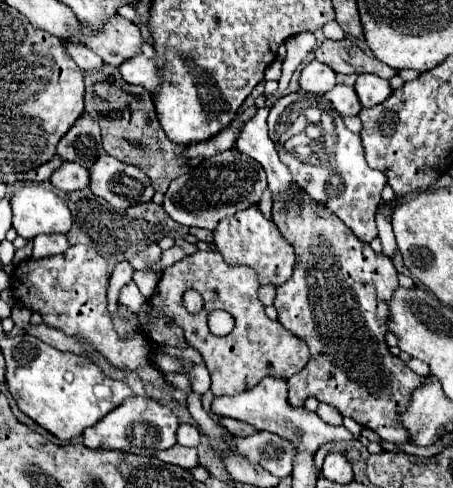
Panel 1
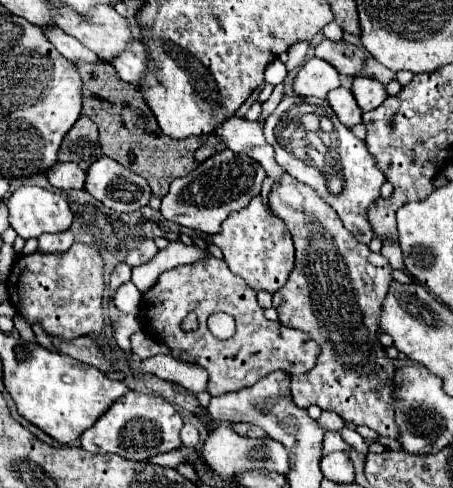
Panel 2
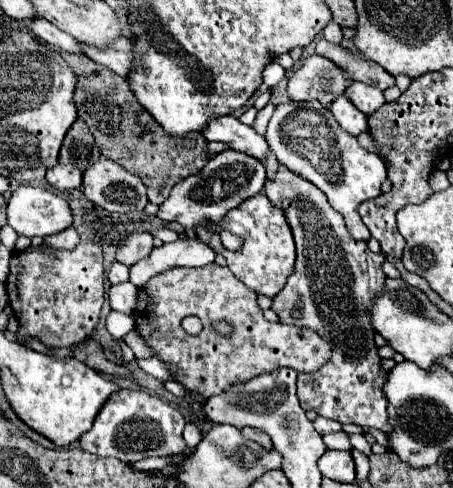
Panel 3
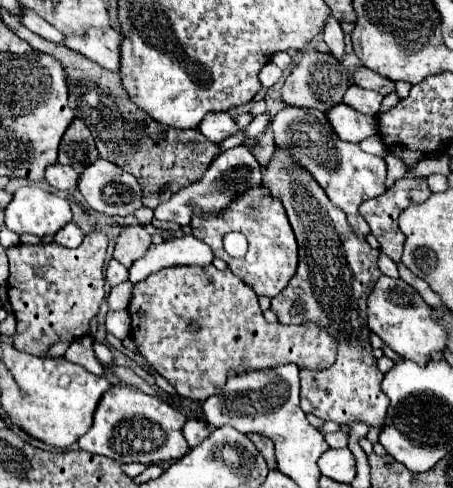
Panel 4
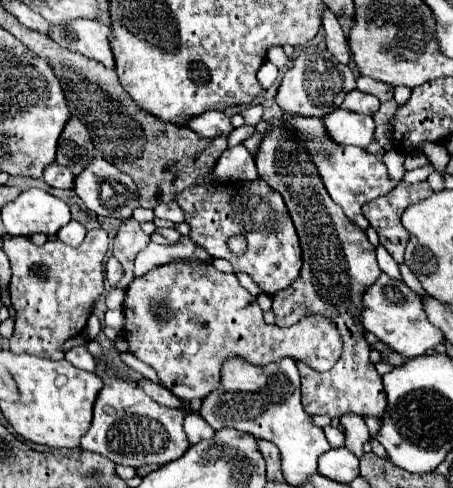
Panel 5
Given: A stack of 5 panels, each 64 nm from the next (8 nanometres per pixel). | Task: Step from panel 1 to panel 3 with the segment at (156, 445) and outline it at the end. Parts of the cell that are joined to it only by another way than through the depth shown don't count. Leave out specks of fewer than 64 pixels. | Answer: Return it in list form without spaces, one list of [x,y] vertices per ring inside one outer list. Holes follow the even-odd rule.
[[[120,390],[110,398],[112,400],[108,400],[96,416],[94,426],[82,434],[82,450],[96,456],[114,456],[128,464],[150,456],[178,456],[186,450],[186,442],[182,438],[186,422],[178,408],[144,390]]]

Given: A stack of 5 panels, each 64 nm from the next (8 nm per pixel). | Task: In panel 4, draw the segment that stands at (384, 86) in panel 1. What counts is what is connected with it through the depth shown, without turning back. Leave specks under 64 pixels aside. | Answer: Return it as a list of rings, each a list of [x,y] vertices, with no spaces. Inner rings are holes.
[[[352,84],[346,94],[344,94],[344,102],[348,106],[352,106],[354,110],[362,112],[362,114],[368,114],[368,116],[376,116],[376,112],[380,112],[380,106],[382,106],[382,98],[380,94],[372,92],[372,90],[366,90],[366,88],[360,88],[356,84]]]

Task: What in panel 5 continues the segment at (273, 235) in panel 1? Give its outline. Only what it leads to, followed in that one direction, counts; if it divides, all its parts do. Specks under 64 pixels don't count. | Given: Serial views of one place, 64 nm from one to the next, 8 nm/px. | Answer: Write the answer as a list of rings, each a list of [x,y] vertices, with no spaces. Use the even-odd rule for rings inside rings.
[[[264,180],[236,186],[210,186],[208,182],[202,182],[180,192],[176,200],[186,212],[186,222],[192,228],[190,238],[204,246],[210,256],[228,260],[234,266],[234,272],[246,272],[258,284],[262,294],[274,296],[276,292],[288,288],[300,274],[302,256],[294,224],[282,202],[282,196],[274,192]],[[228,234],[246,236],[248,250],[244,256],[234,256],[226,250]]]

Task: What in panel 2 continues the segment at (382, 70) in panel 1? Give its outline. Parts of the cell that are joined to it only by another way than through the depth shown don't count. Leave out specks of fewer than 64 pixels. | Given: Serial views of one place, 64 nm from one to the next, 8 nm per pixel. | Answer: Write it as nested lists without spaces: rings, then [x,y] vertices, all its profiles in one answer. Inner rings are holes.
[[[322,40],[316,46],[316,56],[322,60],[328,60],[328,64],[332,64],[340,74],[346,74],[346,76],[372,76],[382,84],[388,84],[390,80],[396,78],[396,72],[384,68],[362,48],[348,42]]]

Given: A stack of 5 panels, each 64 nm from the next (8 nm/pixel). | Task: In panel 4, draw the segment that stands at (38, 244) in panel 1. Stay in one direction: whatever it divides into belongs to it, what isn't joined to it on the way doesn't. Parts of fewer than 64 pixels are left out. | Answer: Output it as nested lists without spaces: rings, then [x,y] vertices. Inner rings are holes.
[[[70,222],[70,224],[64,226],[60,232],[56,232],[54,242],[60,244],[60,246],[64,246],[64,248],[78,248],[80,242],[82,242],[82,238],[84,238],[82,230],[80,230],[74,222]]]

